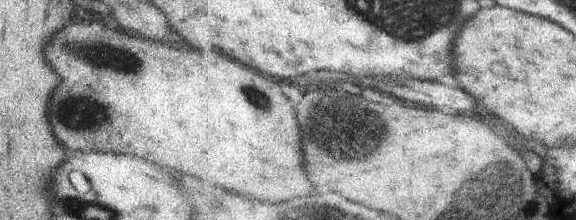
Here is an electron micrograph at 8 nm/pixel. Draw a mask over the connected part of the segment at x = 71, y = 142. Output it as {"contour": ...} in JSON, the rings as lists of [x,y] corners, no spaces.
{"contour":[[[76,18],[80,24],[68,22],[64,28],[60,28],[58,32],[54,32],[50,36],[50,40],[44,46],[44,58],[48,62],[48,66],[58,74],[60,84],[52,90],[48,104],[46,104],[46,114],[48,114],[48,124],[52,128],[52,134],[56,136],[58,142],[62,142],[62,146],[66,146],[68,150],[74,152],[82,152],[82,150],[112,150],[113,153],[122,153],[125,155],[137,156],[164,166],[164,168],[172,168],[178,170],[182,174],[192,174],[194,178],[206,180],[206,182],[216,182],[218,186],[230,188],[230,190],[238,190],[240,194],[250,194],[264,200],[264,202],[286,202],[298,196],[308,196],[308,194],[316,194],[314,184],[308,180],[308,176],[302,170],[302,158],[300,158],[300,126],[298,126],[298,114],[294,110],[294,106],[290,104],[290,100],[286,98],[286,94],[282,92],[282,88],[272,82],[270,78],[262,76],[260,72],[254,72],[252,68],[248,68],[246,64],[224,56],[222,52],[216,50],[186,50],[186,48],[172,48],[168,44],[162,42],[154,42],[144,37],[130,34],[126,31],[115,30],[106,27],[99,21],[83,21]]]}

